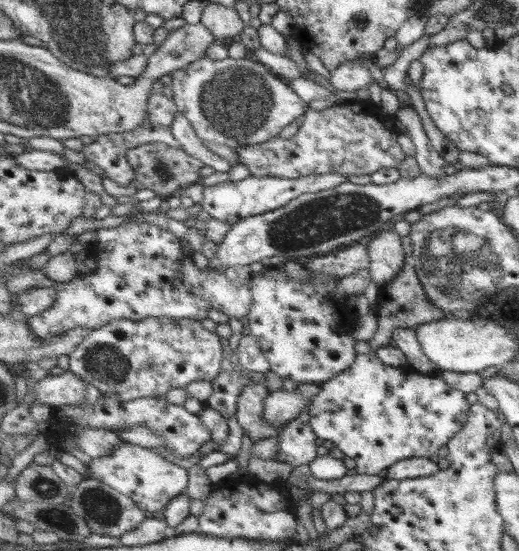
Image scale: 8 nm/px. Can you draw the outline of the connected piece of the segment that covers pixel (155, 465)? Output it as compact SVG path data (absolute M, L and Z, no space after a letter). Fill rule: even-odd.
M126 442L118 445L118 448L113 455L94 459L88 466L86 478L94 478L110 484L114 489L134 499L144 511L152 513L163 512L170 502L188 489L190 477L185 467L174 465L164 457L151 452L148 447L138 444Z

